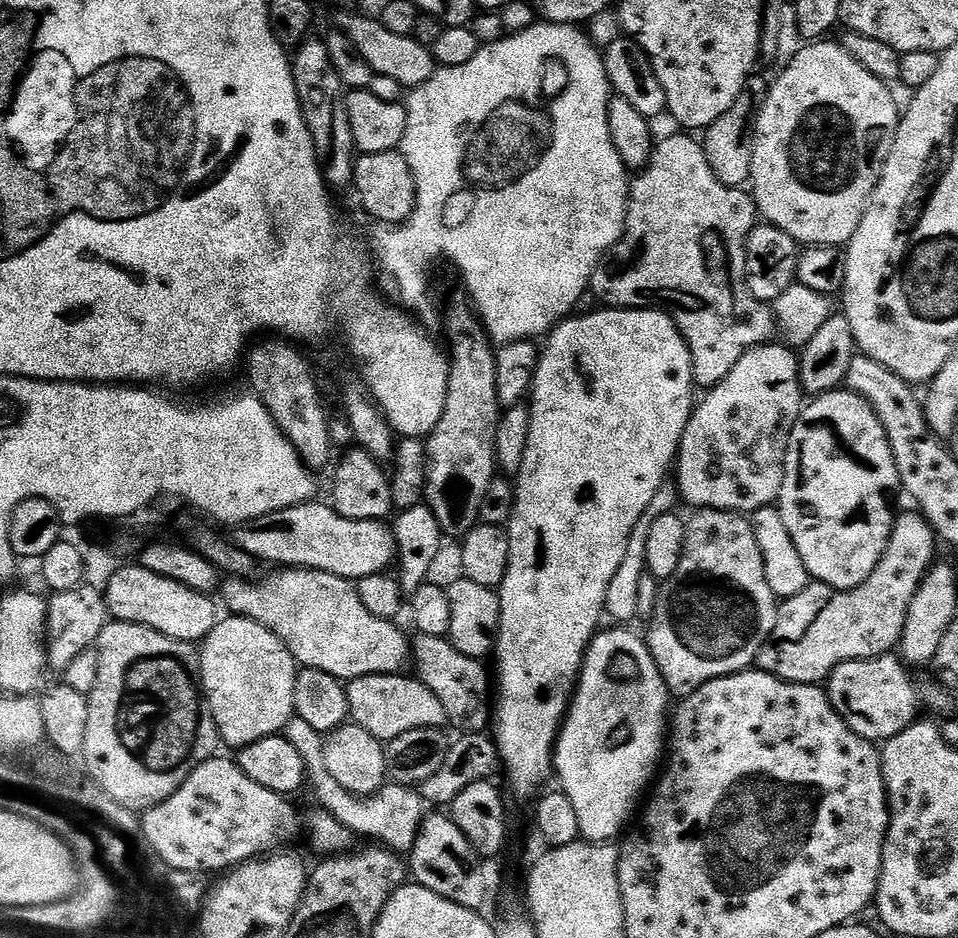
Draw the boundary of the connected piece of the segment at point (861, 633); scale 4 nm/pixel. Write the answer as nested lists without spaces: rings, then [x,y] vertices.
[[[915,511],[912,512],[895,517],[892,536],[888,540],[886,550],[878,566],[874,566],[870,578],[866,578],[866,582],[862,582],[856,588],[843,590],[812,582],[806,590],[802,590],[802,594],[794,594],[794,598],[779,605],[774,630],[760,653],[756,655],[759,671],[768,672],[779,680],[788,680],[791,684],[820,686],[840,664],[851,660],[874,660],[877,656],[889,655],[899,645],[902,630],[906,626],[906,614],[910,610],[910,602],[914,602],[914,594],[922,586],[926,574],[937,559],[936,533],[923,516]]]

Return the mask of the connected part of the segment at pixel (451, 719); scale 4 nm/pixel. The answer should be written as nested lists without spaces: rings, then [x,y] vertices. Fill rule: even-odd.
[[[417,635],[411,641],[411,667],[416,667],[414,671],[415,679],[428,687],[438,698],[438,702],[442,702],[442,710],[444,711],[447,723],[453,724],[459,731],[464,734],[480,734],[485,731],[484,728],[490,724],[490,672],[483,667],[481,661],[474,658],[466,658],[466,654],[459,652],[452,641],[442,636],[421,636]]]

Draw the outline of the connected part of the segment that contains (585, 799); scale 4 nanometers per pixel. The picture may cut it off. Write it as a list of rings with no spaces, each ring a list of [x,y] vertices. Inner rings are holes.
[[[614,627],[599,631],[584,653],[580,683],[576,685],[572,707],[564,718],[554,753],[554,772],[560,775],[559,787],[570,798],[578,814],[580,835],[589,844],[615,841],[615,836],[627,826],[640,795],[649,791],[661,767],[666,752],[666,733],[670,728],[670,693],[645,639],[624,629],[627,627]]]

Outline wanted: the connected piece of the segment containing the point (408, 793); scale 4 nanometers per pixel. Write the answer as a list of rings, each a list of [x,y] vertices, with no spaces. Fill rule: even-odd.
[[[294,716],[284,728],[282,735],[294,746],[302,760],[306,762],[309,789],[312,788],[318,805],[357,837],[366,836],[376,838],[385,847],[398,854],[411,853],[414,842],[417,840],[418,830],[426,815],[426,805],[419,791],[407,785],[387,783],[375,794],[368,797],[358,797],[338,785],[325,764],[325,750],[323,735],[307,725],[300,717]]]

